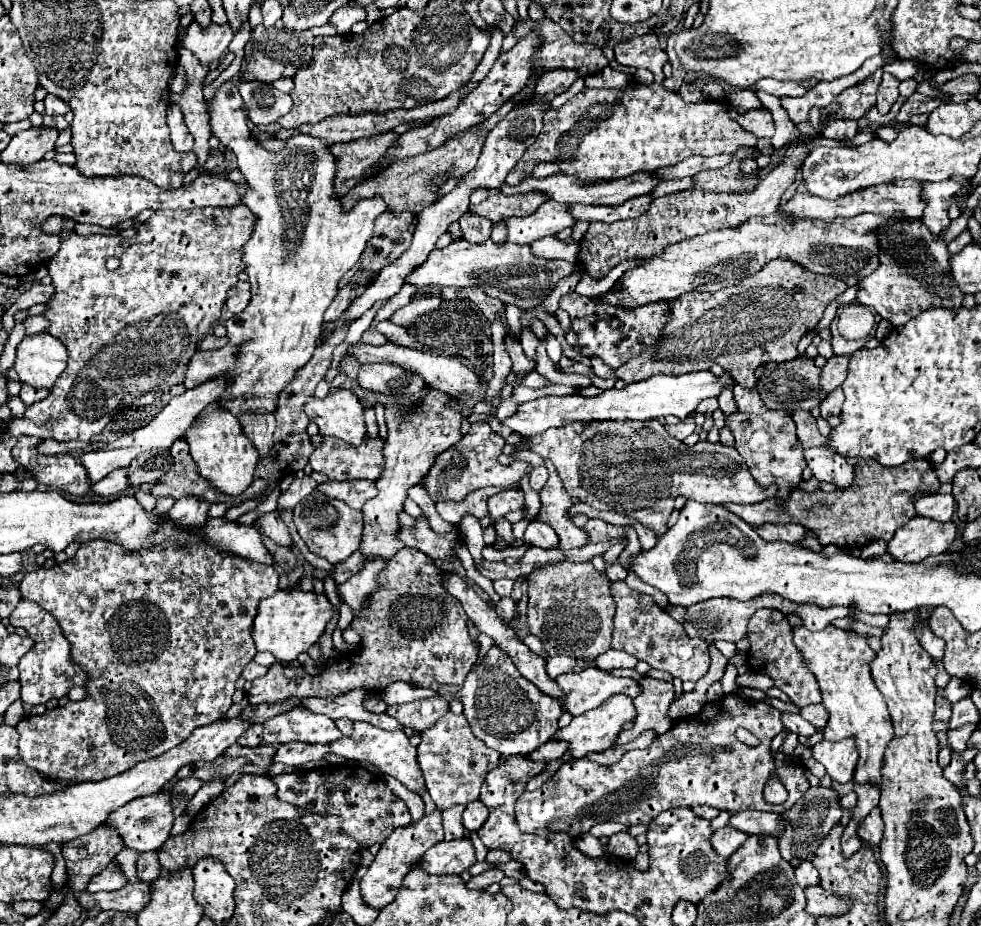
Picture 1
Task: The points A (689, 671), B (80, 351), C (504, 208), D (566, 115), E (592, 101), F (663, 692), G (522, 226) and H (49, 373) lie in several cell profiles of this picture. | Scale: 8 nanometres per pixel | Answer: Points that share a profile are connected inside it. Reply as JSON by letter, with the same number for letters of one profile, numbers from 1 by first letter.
{"A":1,"B":2,"C":3,"D":4,"E":4,"F":5,"G":6,"H":7}

